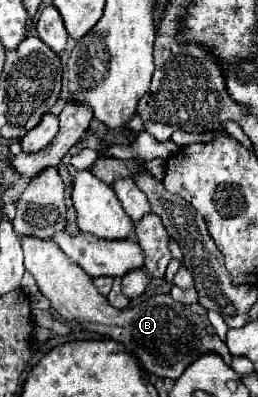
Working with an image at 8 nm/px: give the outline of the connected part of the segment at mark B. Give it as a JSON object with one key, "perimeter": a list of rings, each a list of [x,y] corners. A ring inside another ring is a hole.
{"perimeter":[[[23,236],[21,246],[25,250],[25,270],[35,278],[41,294],[49,298],[51,306],[65,320],[75,320],[91,332],[99,332],[111,336],[115,342],[121,342],[127,352],[137,358],[145,374],[175,380],[201,352],[217,352],[229,364],[231,354],[225,342],[215,334],[211,322],[205,320],[205,308],[199,302],[185,306],[175,302],[169,294],[157,294],[133,304],[133,308],[117,310],[97,292],[91,276],[87,276],[87,272],[83,272],[77,264],[71,264],[53,240]]]}

